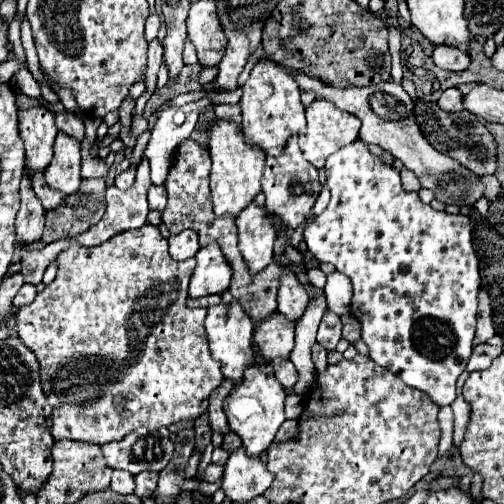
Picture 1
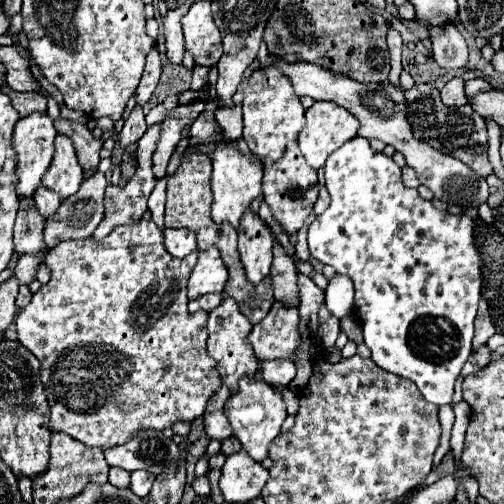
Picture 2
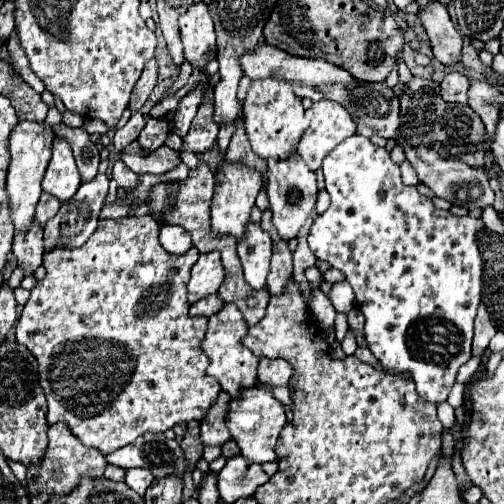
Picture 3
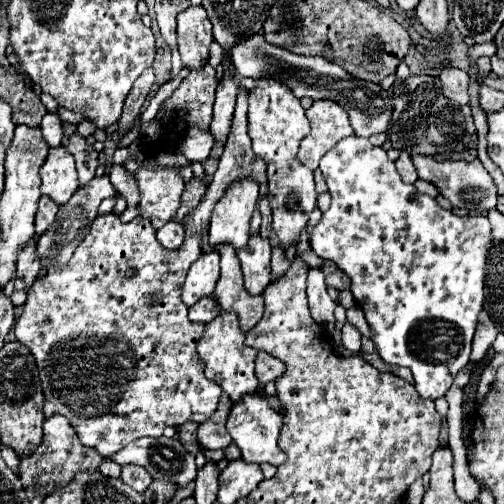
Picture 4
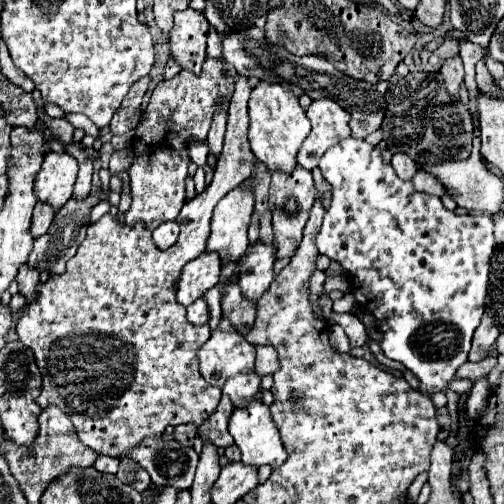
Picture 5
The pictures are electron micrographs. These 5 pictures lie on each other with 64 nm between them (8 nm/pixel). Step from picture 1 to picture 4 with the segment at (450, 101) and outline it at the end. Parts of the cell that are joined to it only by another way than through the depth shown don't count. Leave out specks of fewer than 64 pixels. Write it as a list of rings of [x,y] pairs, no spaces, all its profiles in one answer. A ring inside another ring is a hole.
[[[448,66],[440,74],[440,82],[442,82],[442,92],[446,98],[450,98],[452,102],[458,102],[458,104],[470,104],[470,96],[468,96],[470,76],[466,72],[462,72],[460,68]]]

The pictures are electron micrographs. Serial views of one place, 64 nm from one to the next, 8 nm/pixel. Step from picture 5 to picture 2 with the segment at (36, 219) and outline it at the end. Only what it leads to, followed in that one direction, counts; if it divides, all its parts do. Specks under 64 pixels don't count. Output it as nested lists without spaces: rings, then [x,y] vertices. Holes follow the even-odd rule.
[[[40,184],[40,186],[36,188],[36,192],[34,192],[34,200],[36,200],[38,212],[40,212],[44,218],[52,216],[52,214],[58,210],[60,202],[62,202],[62,198],[56,196],[56,192],[48,190],[48,188],[42,186],[42,184]]]

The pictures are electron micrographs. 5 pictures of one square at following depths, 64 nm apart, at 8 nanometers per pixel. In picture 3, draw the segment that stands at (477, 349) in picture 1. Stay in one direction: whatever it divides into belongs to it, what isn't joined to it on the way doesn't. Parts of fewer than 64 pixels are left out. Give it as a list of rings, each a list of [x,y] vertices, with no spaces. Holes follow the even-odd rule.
[[[472,356],[462,368],[460,368],[460,372],[458,372],[458,382],[466,382],[472,374],[476,374],[476,370],[480,368],[480,364],[482,364],[482,358],[480,356]]]

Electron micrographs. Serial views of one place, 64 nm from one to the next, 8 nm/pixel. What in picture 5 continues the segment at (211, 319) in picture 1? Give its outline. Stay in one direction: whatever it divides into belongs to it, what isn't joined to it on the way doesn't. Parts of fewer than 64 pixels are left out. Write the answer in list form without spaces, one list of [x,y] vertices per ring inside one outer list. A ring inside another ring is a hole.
[[[228,318],[220,320],[220,324],[212,330],[210,340],[198,350],[200,374],[212,386],[220,386],[222,394],[228,394],[236,408],[244,408],[248,400],[256,398],[260,392],[260,376],[256,376],[254,372],[254,358],[256,358],[254,346],[248,344],[244,336],[236,332],[236,328],[230,324]]]

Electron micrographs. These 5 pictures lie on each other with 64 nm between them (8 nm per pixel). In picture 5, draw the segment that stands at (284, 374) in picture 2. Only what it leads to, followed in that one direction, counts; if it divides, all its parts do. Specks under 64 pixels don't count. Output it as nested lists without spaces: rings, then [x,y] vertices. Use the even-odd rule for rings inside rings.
[[[256,346],[256,374],[268,376],[268,374],[274,374],[278,368],[280,368],[280,362],[274,348]]]

